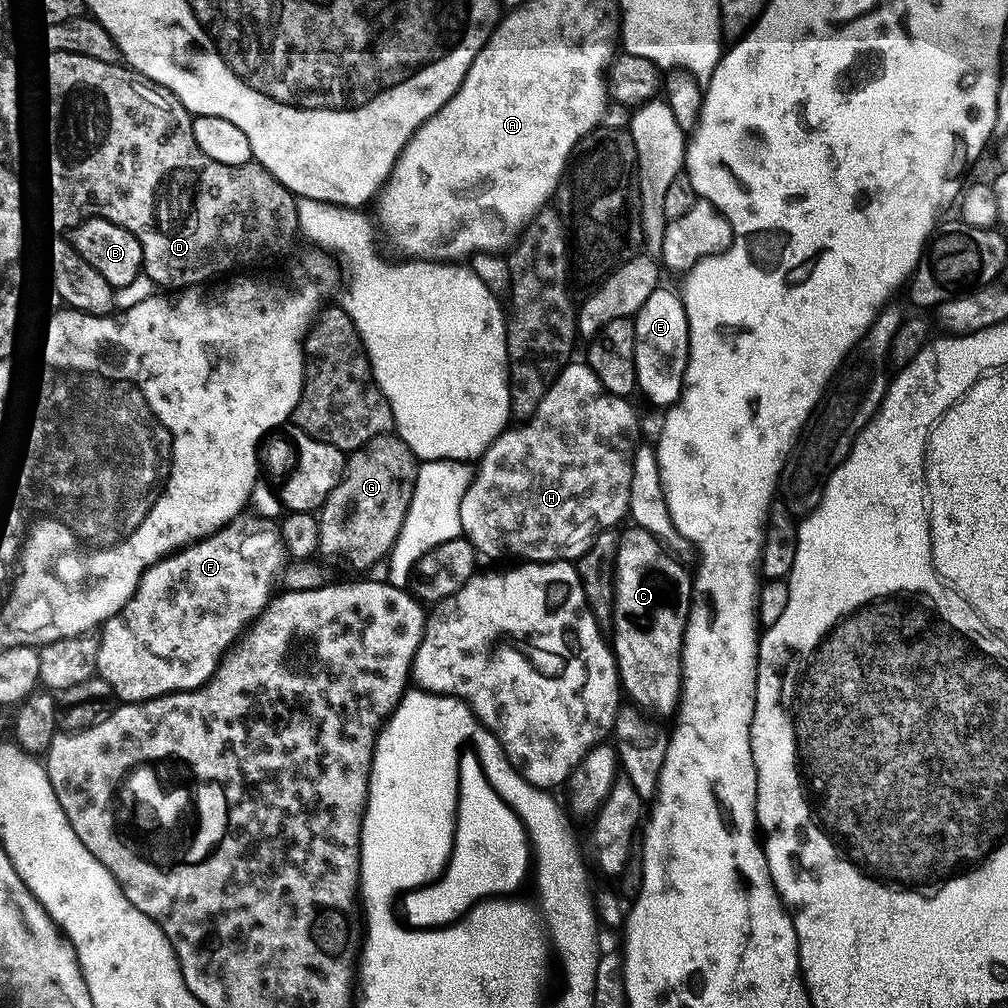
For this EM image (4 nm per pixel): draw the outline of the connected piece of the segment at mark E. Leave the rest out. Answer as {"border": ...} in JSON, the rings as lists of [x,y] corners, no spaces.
{"border":[[[657,286],[642,302],[634,317],[634,362],[636,383],[654,404],[671,406],[684,391],[684,372],[688,368],[688,319],[684,301],[665,286]]]}

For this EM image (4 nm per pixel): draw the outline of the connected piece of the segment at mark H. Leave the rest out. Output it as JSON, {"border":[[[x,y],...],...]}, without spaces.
{"border":[[[569,362],[564,365],[560,375],[548,385],[548,393],[542,398],[542,402],[535,416],[523,426],[509,427],[496,437],[495,442],[488,447],[482,459],[479,461],[480,474],[473,480],[472,486],[466,488],[465,496],[458,507],[458,515],[461,518],[461,530],[469,544],[476,549],[481,557],[484,556],[520,556],[524,562],[547,562],[549,560],[567,560],[575,562],[591,544],[596,541],[599,532],[607,532],[615,529],[616,523],[623,516],[627,517],[632,502],[631,486],[633,479],[633,461],[637,455],[638,442],[636,442],[636,412],[628,405],[629,401],[623,396],[610,394],[598,382],[598,378],[588,369],[587,363]]]}

